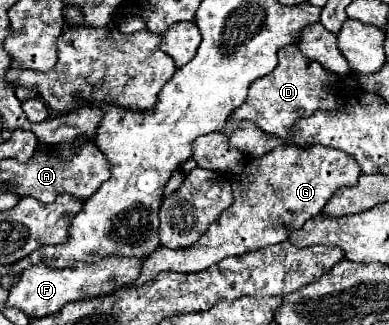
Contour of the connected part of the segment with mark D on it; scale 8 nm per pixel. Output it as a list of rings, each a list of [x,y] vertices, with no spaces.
[[[291,44],[291,46],[279,50],[277,68],[271,74],[255,80],[251,84],[245,104],[239,106],[231,114],[231,118],[235,118],[235,120],[251,120],[263,132],[285,138],[291,124],[297,118],[311,116],[315,110],[323,110],[323,108],[333,110],[335,104],[337,104],[337,96],[327,86],[327,70],[321,64],[305,58],[301,54],[301,50],[295,44]]]

